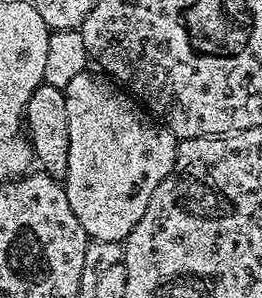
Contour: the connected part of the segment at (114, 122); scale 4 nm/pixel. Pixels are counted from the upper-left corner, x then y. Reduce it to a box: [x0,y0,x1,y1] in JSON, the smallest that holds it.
[63,71,179,242]

